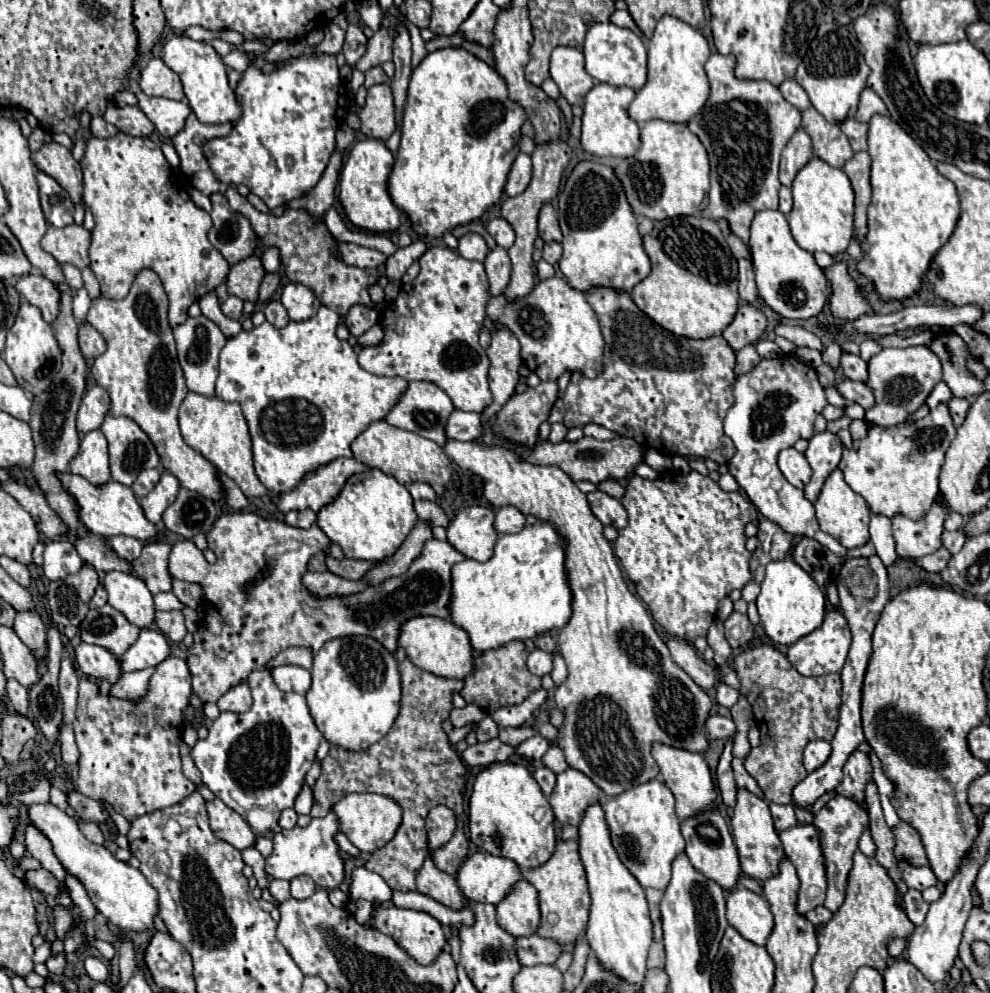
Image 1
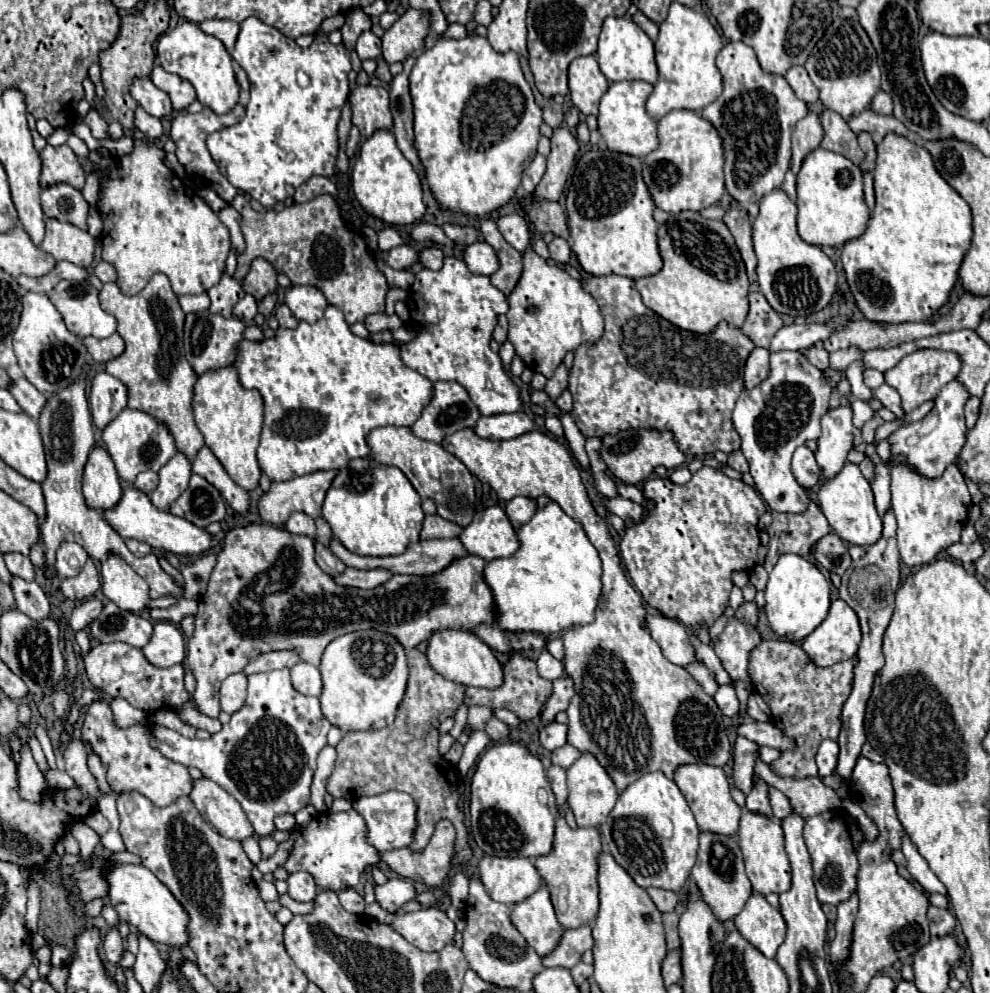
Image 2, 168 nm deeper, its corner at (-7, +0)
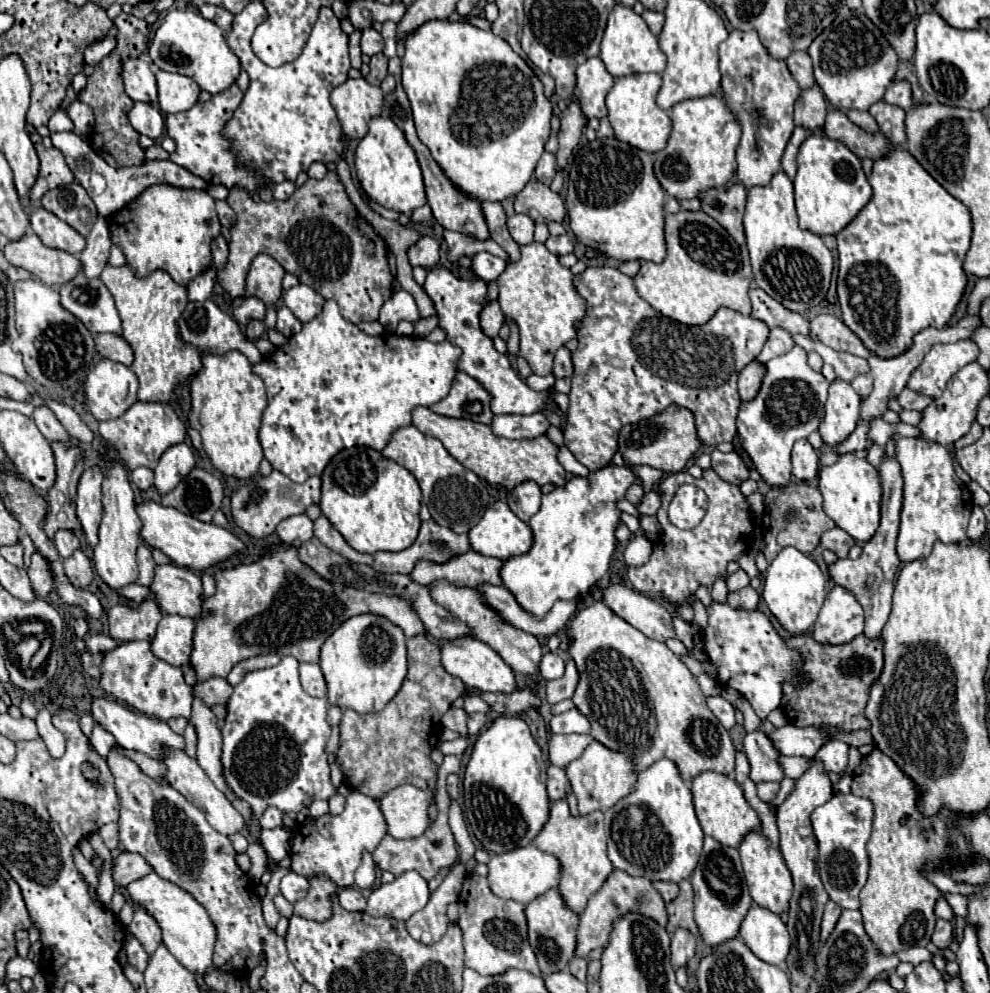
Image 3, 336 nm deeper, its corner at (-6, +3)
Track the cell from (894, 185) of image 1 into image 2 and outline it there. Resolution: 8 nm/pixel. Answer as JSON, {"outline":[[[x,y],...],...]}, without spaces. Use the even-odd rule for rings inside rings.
{"outline":[[[892,132],[884,136],[884,140],[876,146],[876,152],[876,208],[866,232],[842,246],[842,264],[846,270],[846,278],[858,308],[868,320],[888,324],[926,322],[942,304],[946,304],[948,294],[956,284],[958,268],[972,238],[970,206],[938,174],[928,150],[918,148],[916,142]]]}

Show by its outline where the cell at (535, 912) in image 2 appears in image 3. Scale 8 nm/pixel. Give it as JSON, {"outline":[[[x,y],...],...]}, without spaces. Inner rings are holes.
{"outline":[[[557,889],[547,891],[545,895],[533,899],[525,907],[527,923],[529,923],[529,943],[537,955],[539,969],[543,975],[567,971],[569,961],[575,957],[575,935],[579,927],[579,915],[573,913],[565,903],[563,897],[559,895]]]}

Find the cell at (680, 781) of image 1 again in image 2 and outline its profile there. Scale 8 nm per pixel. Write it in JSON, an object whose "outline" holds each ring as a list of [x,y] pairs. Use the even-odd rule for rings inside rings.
{"outline":[[[684,764],[678,766],[674,774],[674,782],[680,786],[680,792],[684,794],[698,828],[702,832],[716,832],[734,836],[738,832],[738,820],[742,810],[736,806],[736,802],[730,796],[730,784],[726,780],[726,774],[720,766],[708,766],[708,764]]]}

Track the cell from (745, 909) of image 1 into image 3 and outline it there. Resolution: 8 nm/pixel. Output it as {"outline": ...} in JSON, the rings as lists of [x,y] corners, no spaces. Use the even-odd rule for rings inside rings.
{"outline":[[[755,903],[741,923],[739,937],[761,961],[769,965],[785,963],[791,949],[791,937],[781,917]]]}

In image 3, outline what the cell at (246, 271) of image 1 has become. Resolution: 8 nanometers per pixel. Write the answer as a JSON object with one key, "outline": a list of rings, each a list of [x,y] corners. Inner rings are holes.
{"outline":[[[257,255],[247,275],[245,297],[259,297],[267,307],[275,305],[283,293],[283,275],[285,269],[271,255]]]}

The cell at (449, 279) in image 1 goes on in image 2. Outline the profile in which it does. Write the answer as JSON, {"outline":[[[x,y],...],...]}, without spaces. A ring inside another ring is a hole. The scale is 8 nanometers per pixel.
{"outline":[[[446,256],[444,266],[436,272],[426,268],[416,272],[410,290],[416,290],[416,302],[412,296],[406,302],[410,312],[406,326],[412,328],[416,336],[400,348],[404,366],[432,382],[460,382],[484,416],[518,412],[522,408],[518,388],[504,372],[500,356],[488,346],[498,316],[508,310],[506,296],[490,284],[488,276],[472,274],[466,262],[456,256]]]}

